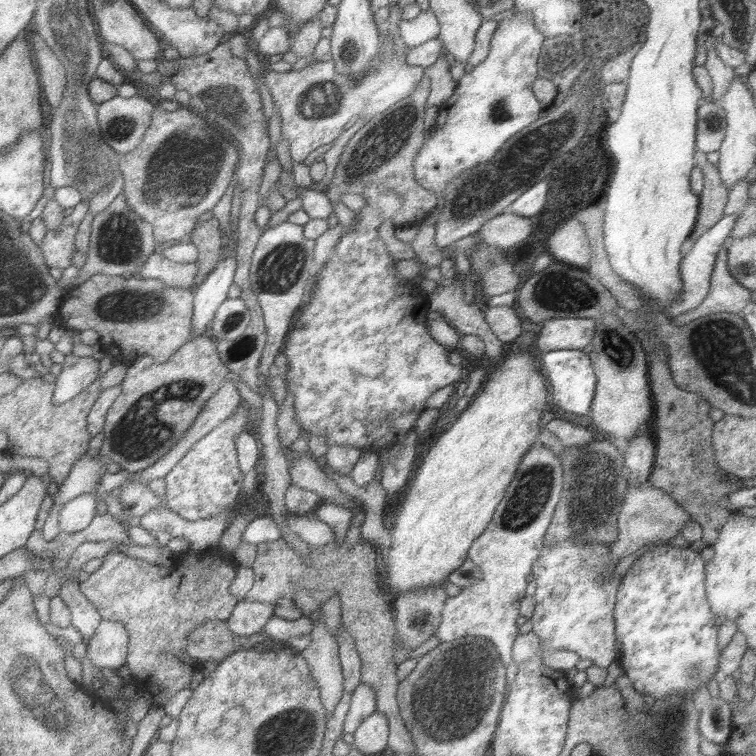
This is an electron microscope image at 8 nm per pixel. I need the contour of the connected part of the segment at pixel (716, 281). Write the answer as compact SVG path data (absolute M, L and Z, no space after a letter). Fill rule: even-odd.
M723 244L717 258L715 258L715 266L713 266L713 274L711 274L711 286L709 286L707 296L691 312L673 316L671 318L673 326L681 328L681 326L689 324L691 320L697 320L705 314L717 314L717 312L737 312L739 314L745 308L745 304L751 298L751 292L747 288L741 288L741 284L735 280L735 276L729 274L727 250L729 248L725 248L725 244Z

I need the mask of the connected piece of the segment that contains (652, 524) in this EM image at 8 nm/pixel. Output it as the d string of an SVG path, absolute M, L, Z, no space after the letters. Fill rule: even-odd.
M643 482L641 486L631 486L631 484L627 486L623 502L619 504L617 518L619 518L617 520L619 538L611 544L611 558L619 558L619 560L647 544L675 538L679 530L691 520L667 492L651 486L649 482Z

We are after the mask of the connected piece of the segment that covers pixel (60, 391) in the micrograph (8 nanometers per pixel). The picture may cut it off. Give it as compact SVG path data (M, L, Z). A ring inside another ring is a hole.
M65 356L61 364L61 374L55 378L55 392L53 404L65 404L67 400L81 394L89 384L99 378L99 362L95 358L79 358L79 356Z

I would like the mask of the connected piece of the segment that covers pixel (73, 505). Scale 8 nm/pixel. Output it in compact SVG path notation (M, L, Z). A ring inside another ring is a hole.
M91 492L75 496L67 504L63 504L59 510L59 522L57 522L61 532L75 534L87 528L93 516L97 514L97 508L95 508L97 504L99 504L99 494L91 494Z

